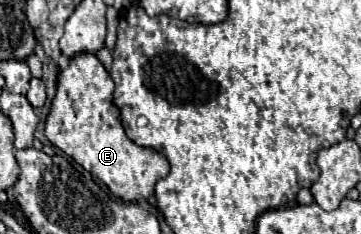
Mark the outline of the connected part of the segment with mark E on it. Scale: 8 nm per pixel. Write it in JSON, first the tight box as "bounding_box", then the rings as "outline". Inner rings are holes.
{"bounding_box":[45,53,169,201],"outline":[[[81,53],[71,59],[69,67],[59,73],[57,95],[45,123],[45,137],[93,177],[99,177],[113,195],[123,201],[147,199],[155,191],[155,183],[167,177],[169,161],[151,147],[135,145],[125,135],[119,109],[113,103],[113,89],[111,75],[95,55]]]}

